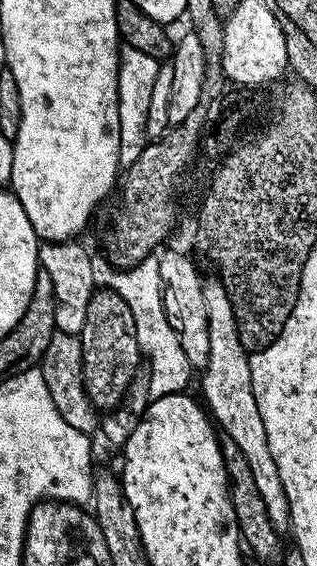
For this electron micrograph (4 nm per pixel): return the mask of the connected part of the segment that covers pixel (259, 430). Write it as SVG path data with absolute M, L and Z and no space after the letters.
M206 279L203 283L203 298L207 302L211 338L209 357L200 373L201 392L206 400L204 403L212 419L219 425L220 431L222 433L225 431L224 435L228 440L235 442L235 446L243 450L243 458L247 458L247 466L251 466L255 486L259 486L259 494L263 494L263 502L267 506L267 514L271 514L271 522L279 530L285 530L290 527L289 503L285 487L279 478L279 468L275 466L275 458L271 458L271 446L267 442L267 426L263 426L263 418L255 402L253 379L249 369L250 353L246 352L239 342L237 319L233 317L233 307L227 298L227 290L222 286L220 279L212 279Z

